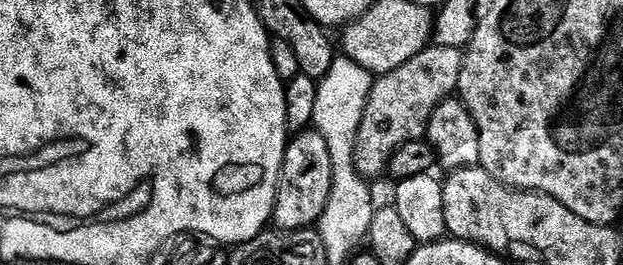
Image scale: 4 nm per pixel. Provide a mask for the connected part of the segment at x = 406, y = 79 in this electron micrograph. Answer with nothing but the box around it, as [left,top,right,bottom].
[354,45,462,181]

